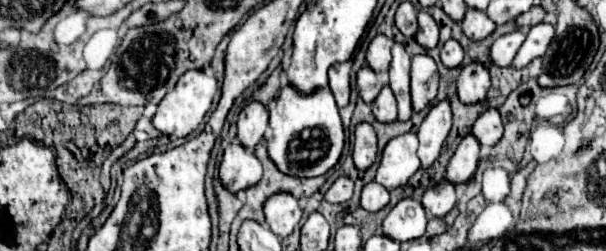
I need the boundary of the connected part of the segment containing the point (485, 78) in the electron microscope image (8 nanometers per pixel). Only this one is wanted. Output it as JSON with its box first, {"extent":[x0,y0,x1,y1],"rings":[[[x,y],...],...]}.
{"extent":[458,63,490,103],"rings":[[[468,63],[462,67],[458,77],[458,97],[460,101],[474,103],[482,101],[490,89],[490,73],[482,63]]]}

